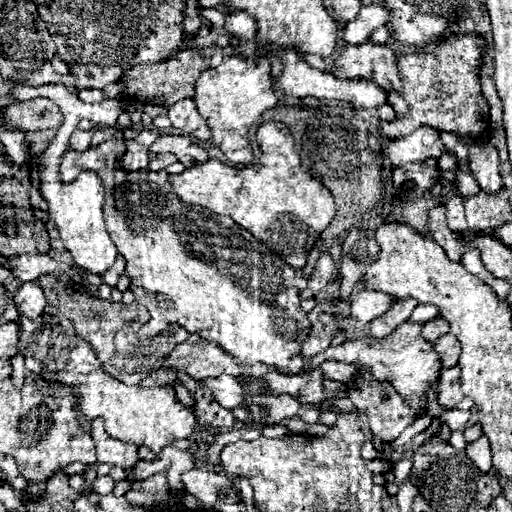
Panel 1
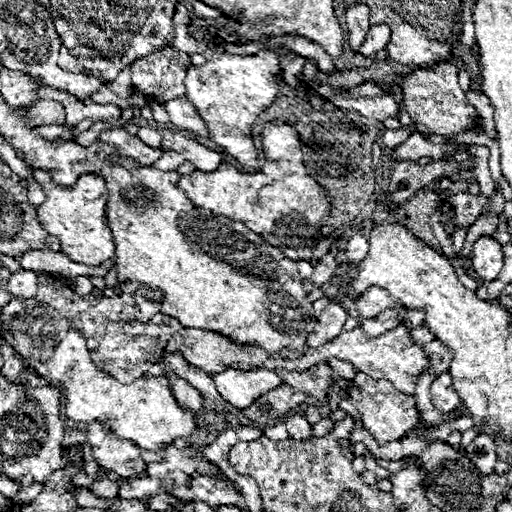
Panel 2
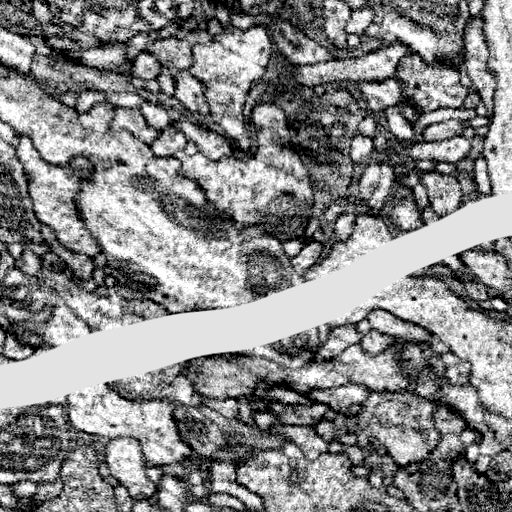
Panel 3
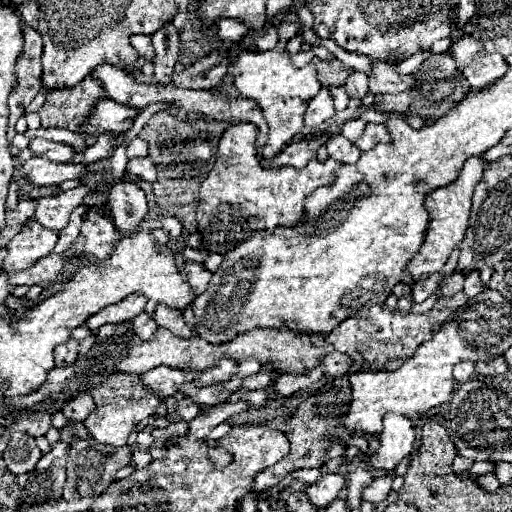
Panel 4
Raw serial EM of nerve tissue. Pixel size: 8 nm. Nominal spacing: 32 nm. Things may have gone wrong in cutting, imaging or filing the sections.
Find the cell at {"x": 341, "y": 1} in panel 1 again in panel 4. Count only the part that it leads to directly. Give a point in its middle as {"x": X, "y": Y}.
{"x": 165, "y": 41}

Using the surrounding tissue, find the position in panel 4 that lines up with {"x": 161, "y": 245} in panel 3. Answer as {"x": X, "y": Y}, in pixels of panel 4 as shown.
{"x": 342, "y": 256}

